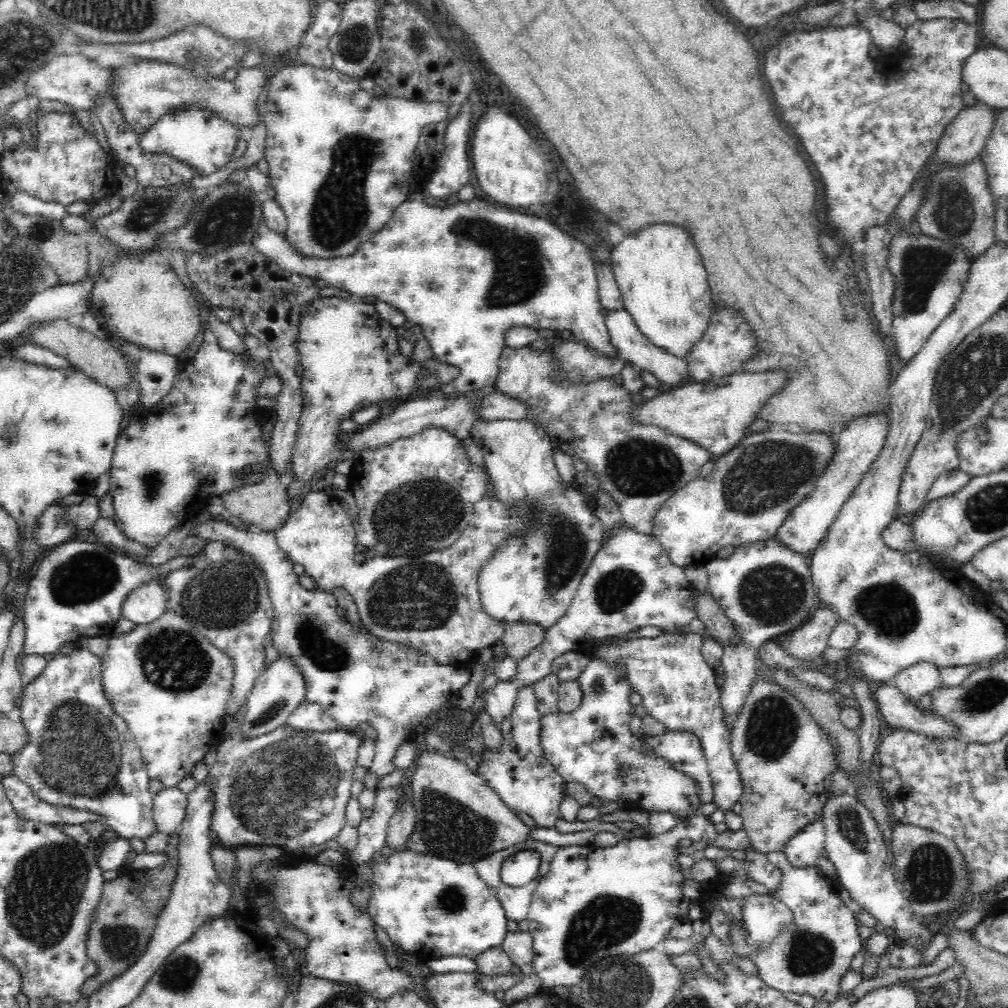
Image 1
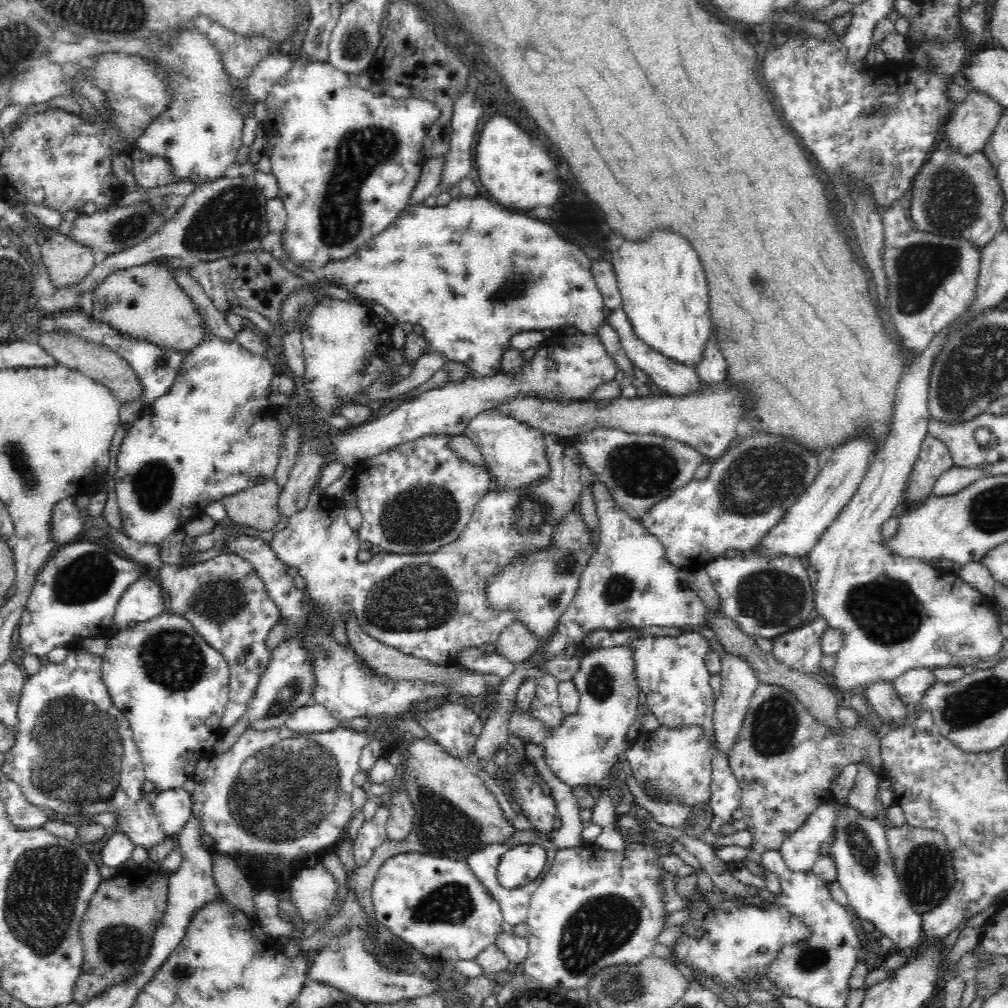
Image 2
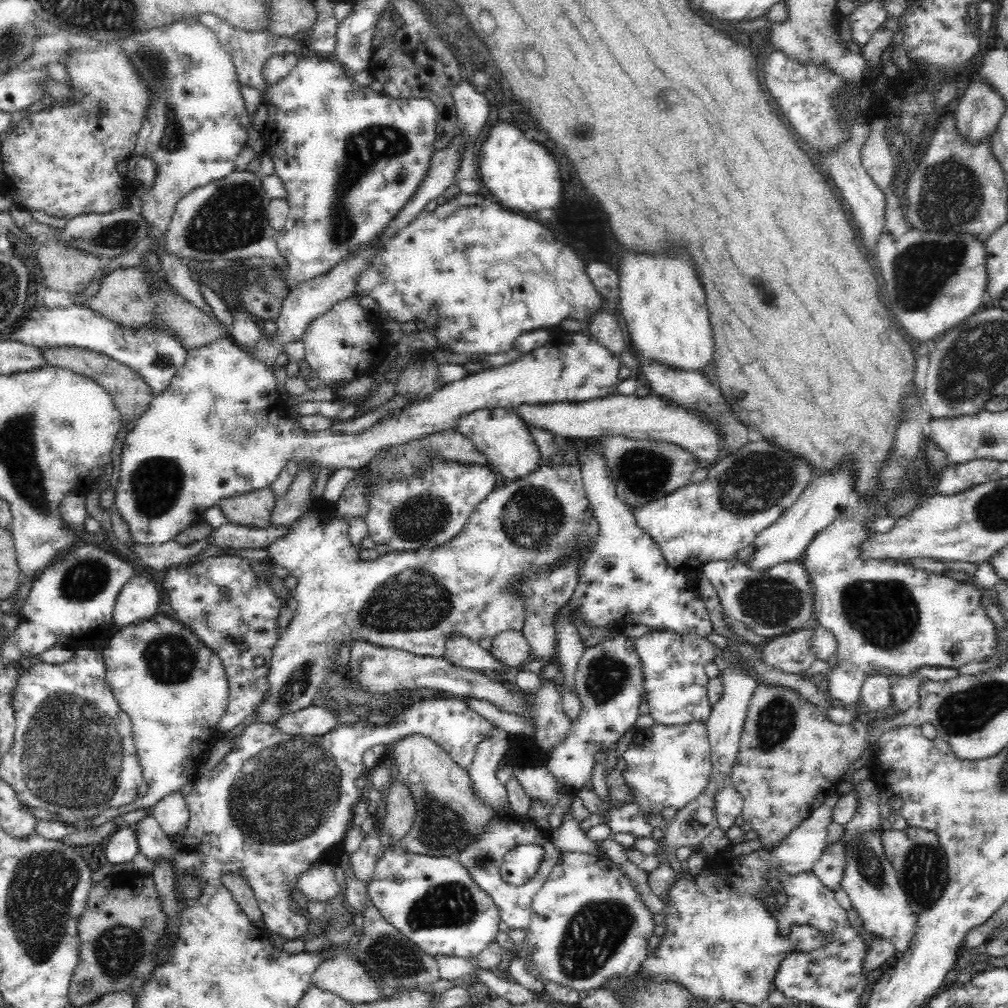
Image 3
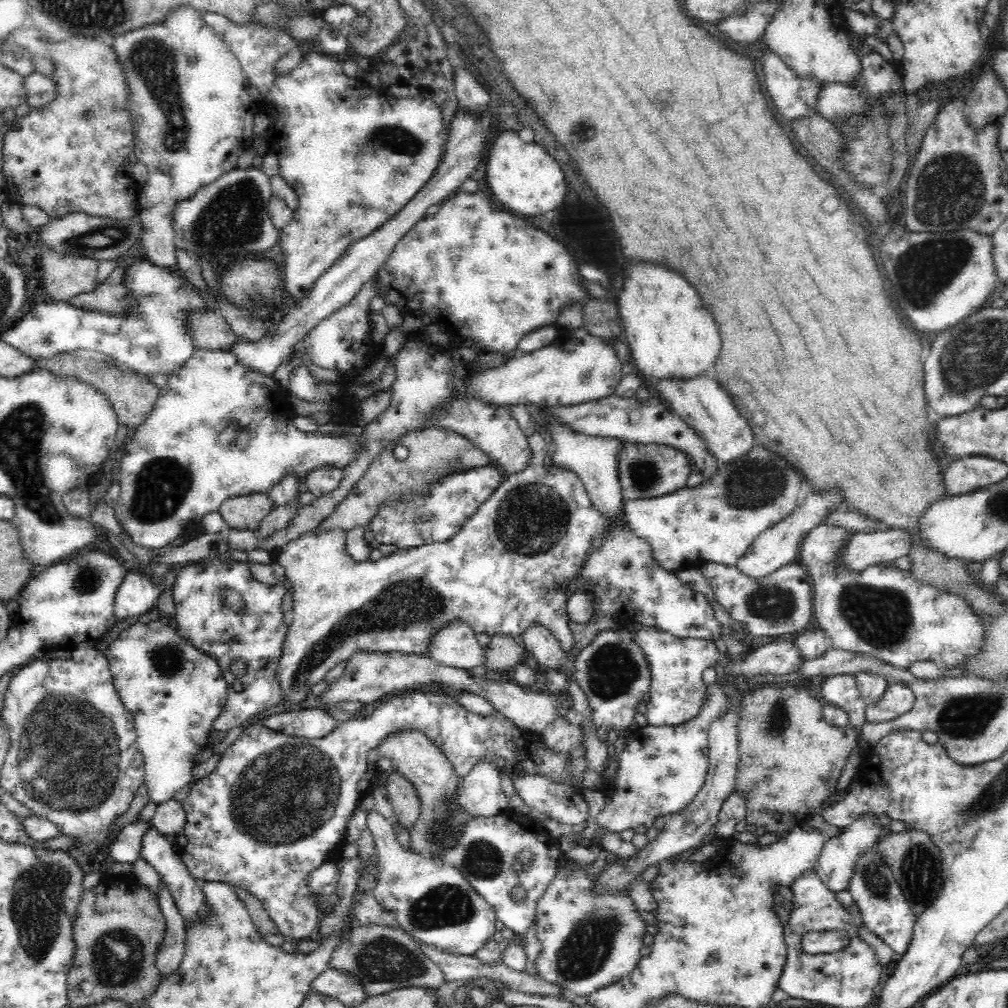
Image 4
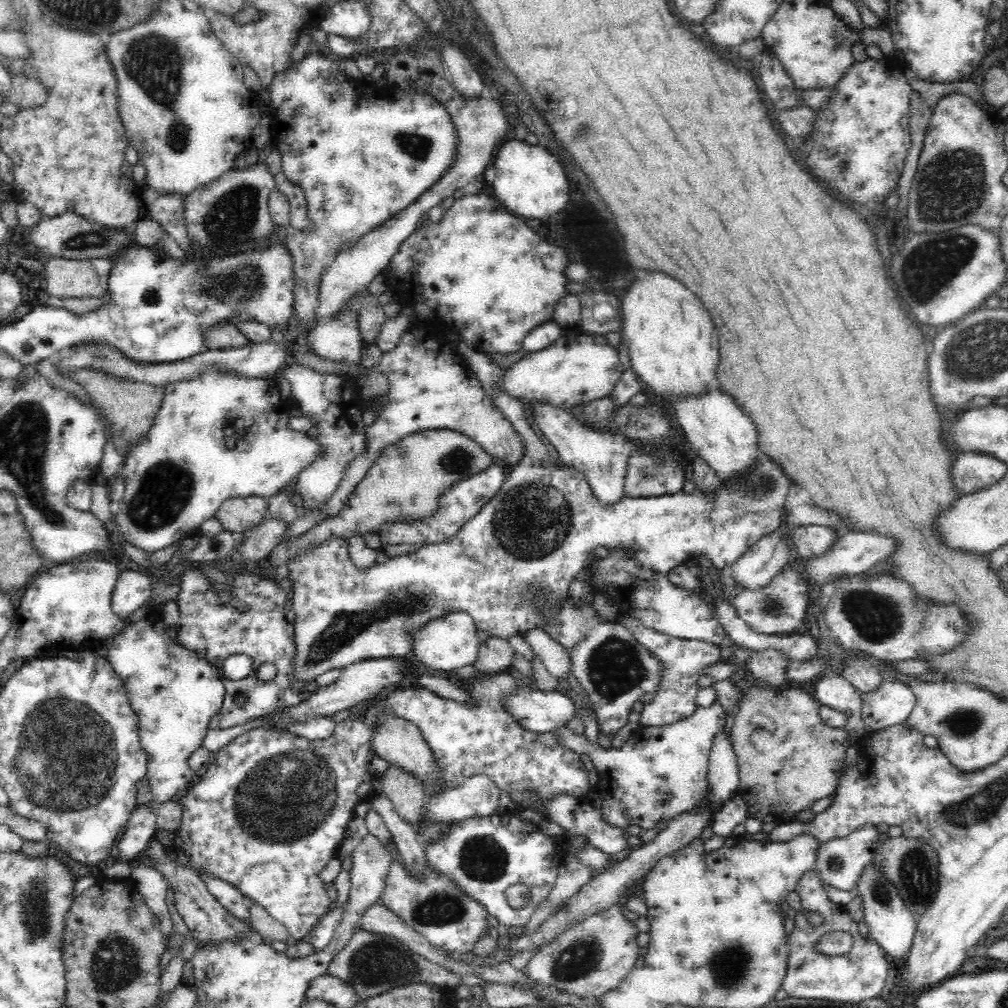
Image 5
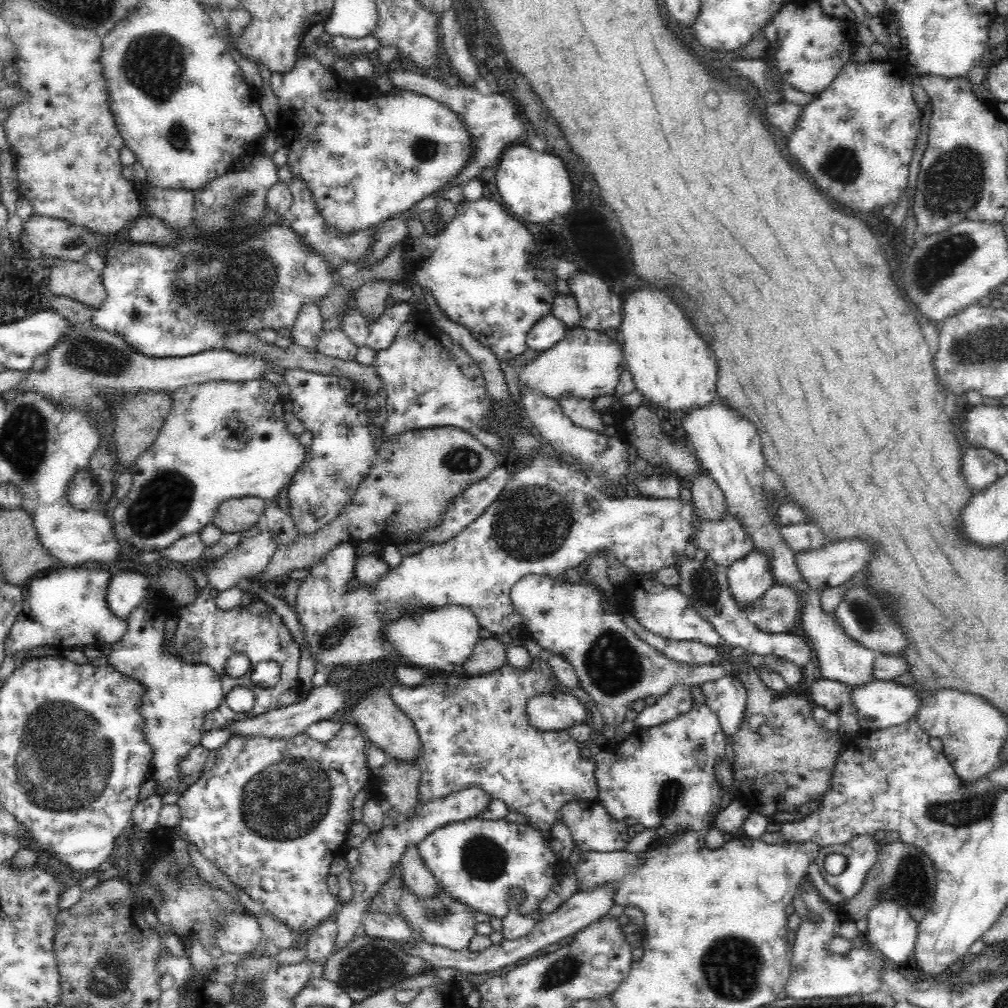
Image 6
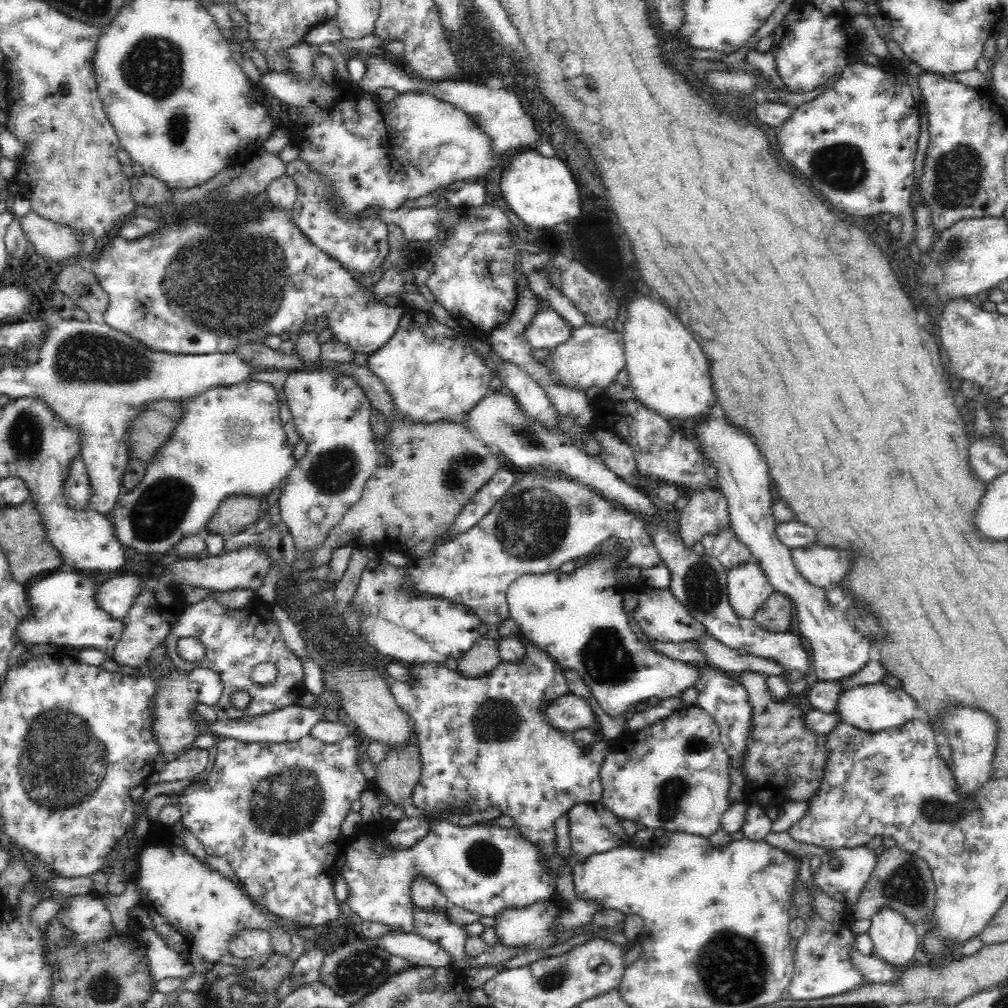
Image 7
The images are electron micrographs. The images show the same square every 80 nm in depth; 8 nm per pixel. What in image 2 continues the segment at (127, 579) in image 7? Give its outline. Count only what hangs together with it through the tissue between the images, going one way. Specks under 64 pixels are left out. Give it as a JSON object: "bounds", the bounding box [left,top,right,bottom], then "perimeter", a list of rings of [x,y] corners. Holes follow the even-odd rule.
{"bounds":[113,577,165,629],"perimeter":[[[148,577],[138,578],[122,592],[113,616],[114,626],[124,629],[130,622],[146,622],[165,612],[160,584]]]}

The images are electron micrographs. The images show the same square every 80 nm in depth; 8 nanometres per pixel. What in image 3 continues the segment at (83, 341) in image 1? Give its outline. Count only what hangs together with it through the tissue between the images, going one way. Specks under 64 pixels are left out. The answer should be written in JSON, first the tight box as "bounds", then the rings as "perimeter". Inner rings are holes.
{"bounds":[41,348,154,427],"perimeter":[[[50,348],[44,349],[41,354],[46,364],[89,377],[96,384],[105,388],[112,397],[118,412],[121,413],[122,422],[129,427],[134,425],[134,422],[147,411],[151,400],[154,398],[151,394],[151,388],[147,386],[146,381],[137,372],[124,364],[119,364],[105,354],[94,353],[89,349],[82,348]]]}

